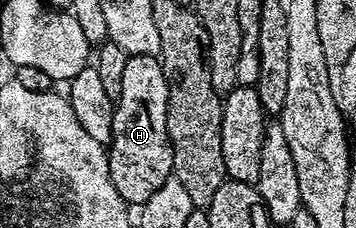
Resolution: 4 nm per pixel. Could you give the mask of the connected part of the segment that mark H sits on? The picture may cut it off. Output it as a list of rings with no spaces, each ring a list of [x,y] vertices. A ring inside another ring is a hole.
[[[129,55],[126,61],[126,70],[122,72],[122,93],[114,101],[114,125],[112,126],[112,142],[107,144],[108,168],[110,169],[110,181],[114,181],[114,189],[124,198],[124,202],[129,205],[142,205],[167,179],[173,178],[172,174],[172,146],[168,140],[168,130],[166,129],[166,109],[168,108],[168,86],[164,70],[159,58],[155,55]]]

